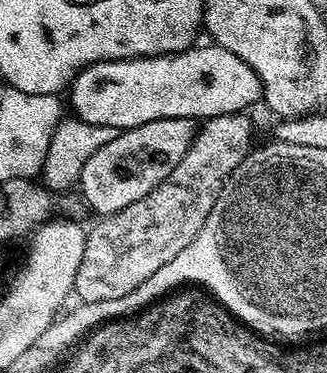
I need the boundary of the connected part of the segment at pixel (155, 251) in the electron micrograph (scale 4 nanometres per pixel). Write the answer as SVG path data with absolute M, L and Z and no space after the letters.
M248 114L220 115L214 119L206 119L196 128L192 145L183 153L183 161L147 193L147 197L139 197L139 201L131 201L127 209L119 209L119 213L98 218L98 223L88 228L83 245L83 261L79 261L79 273L75 273L73 295L82 303L91 301L119 301L119 297L127 297L134 289L139 289L147 277L163 269L167 261L179 257L191 241L203 229L207 217L211 217L211 209L215 209L215 201L223 189L223 185L239 169L242 161L248 157L253 143L253 123Z

